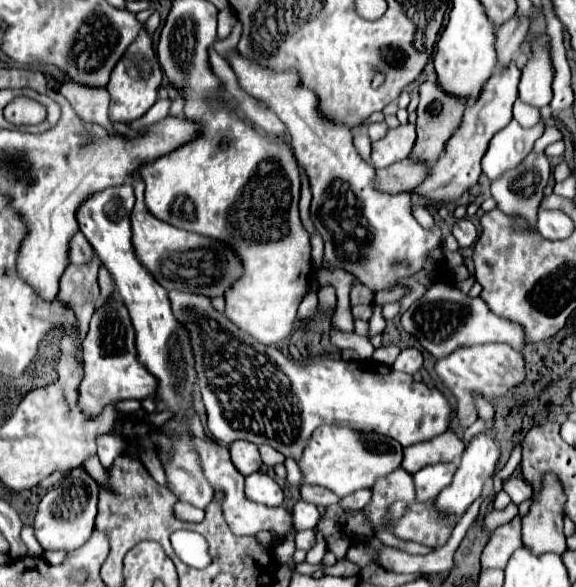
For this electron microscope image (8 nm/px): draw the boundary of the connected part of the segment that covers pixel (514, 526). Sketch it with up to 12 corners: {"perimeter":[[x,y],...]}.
{"perimeter":[[520,517],[492,531],[482,569],[504,569],[520,541]]}

